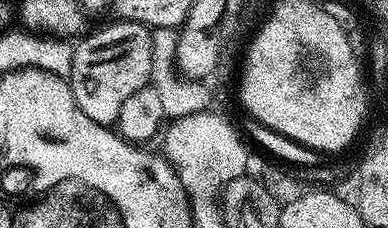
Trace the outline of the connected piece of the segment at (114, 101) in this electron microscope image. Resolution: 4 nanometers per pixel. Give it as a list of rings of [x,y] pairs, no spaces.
[[[113,21],[110,27],[91,31],[76,40],[78,43],[73,47],[71,73],[67,82],[79,109],[83,109],[83,113],[87,113],[91,121],[113,125],[116,124],[119,108],[127,102],[127,97],[150,82],[154,32],[143,23],[124,21]]]

